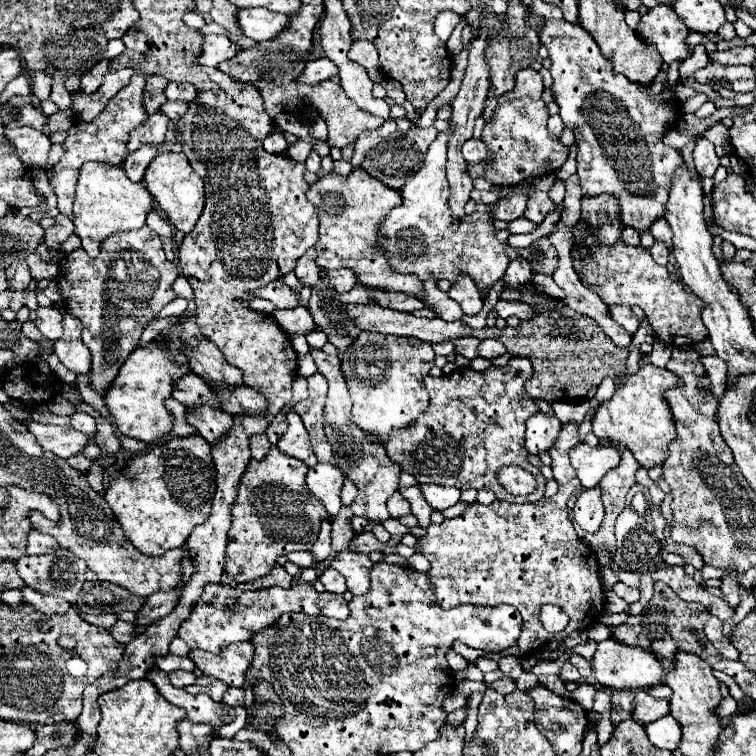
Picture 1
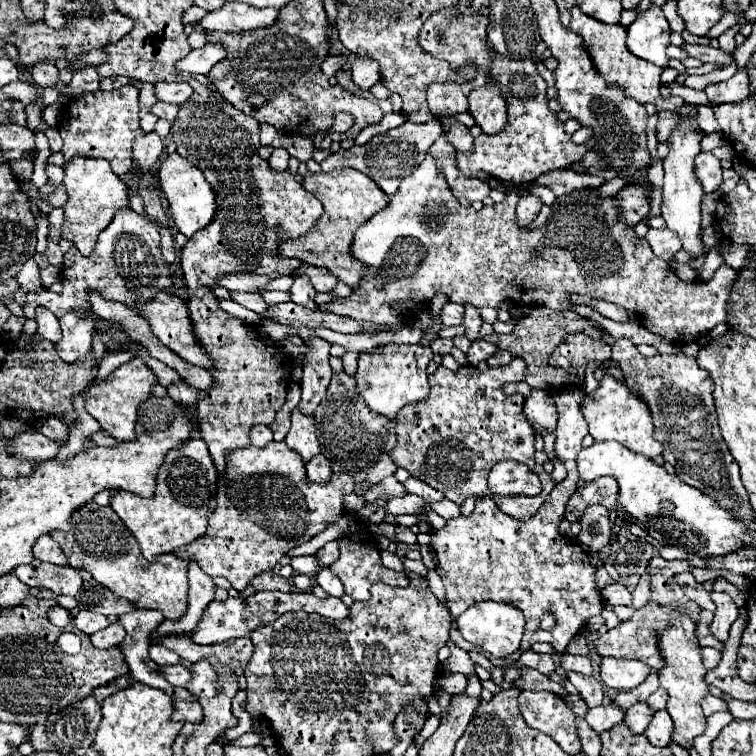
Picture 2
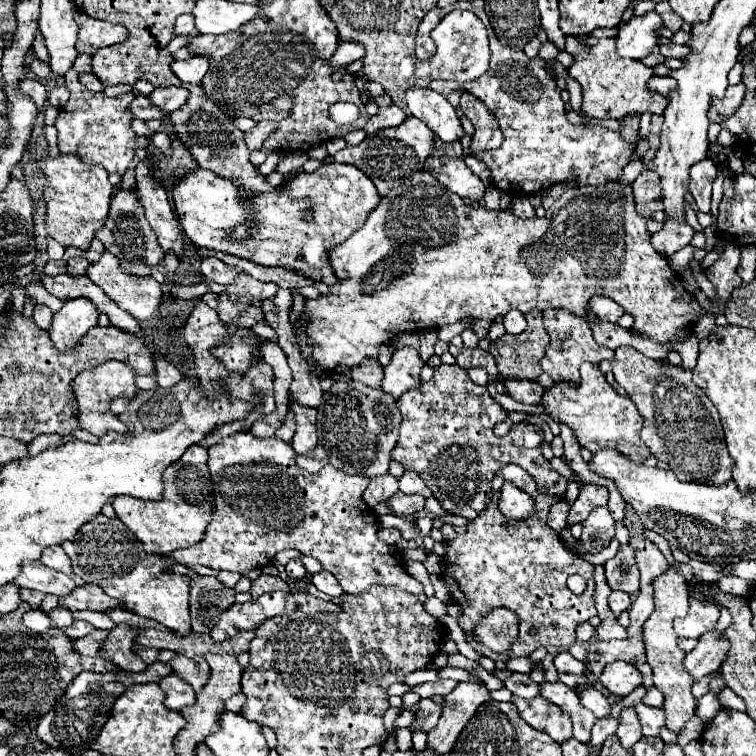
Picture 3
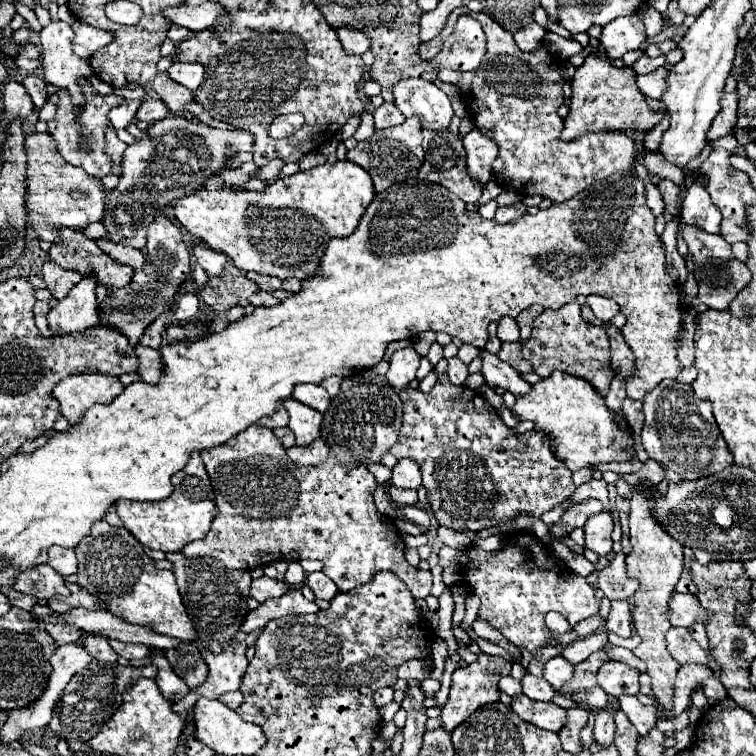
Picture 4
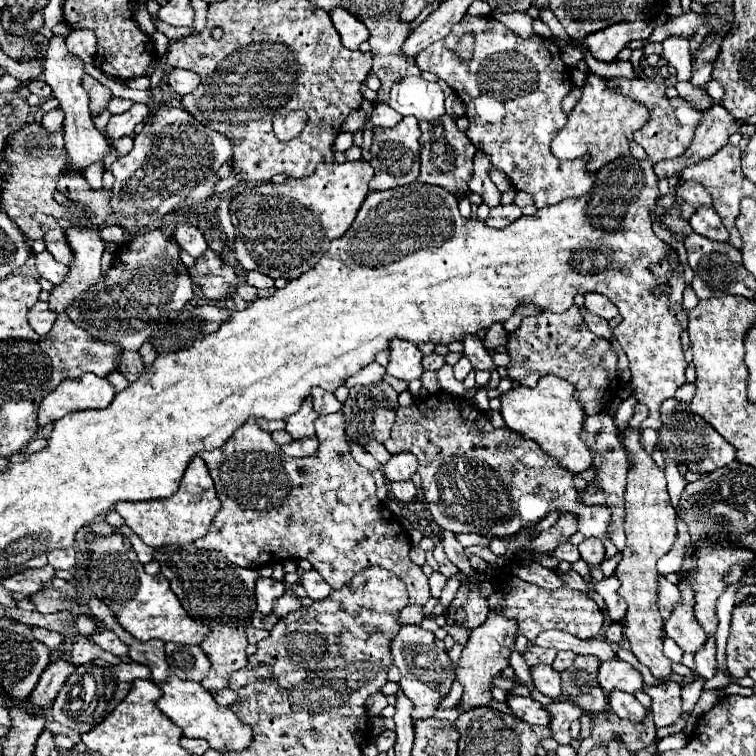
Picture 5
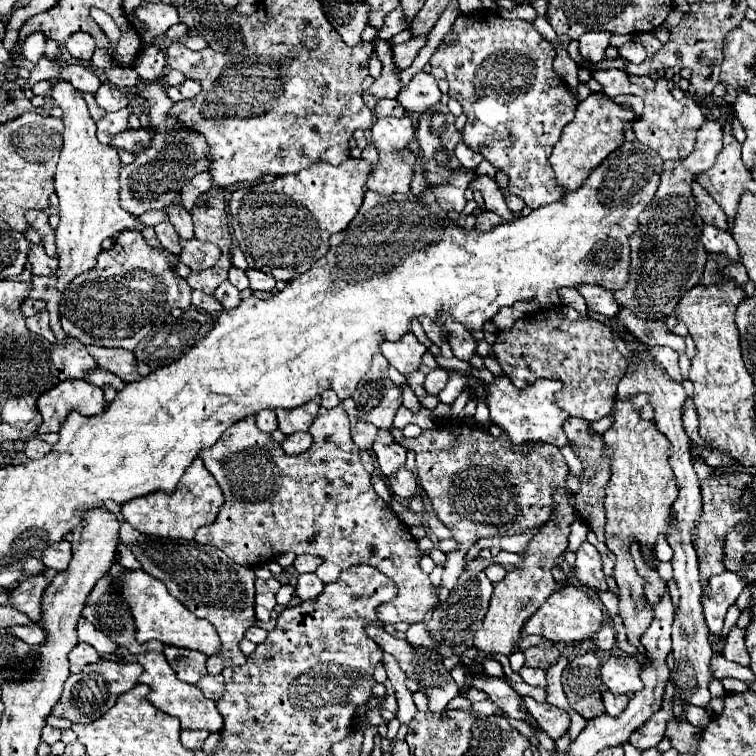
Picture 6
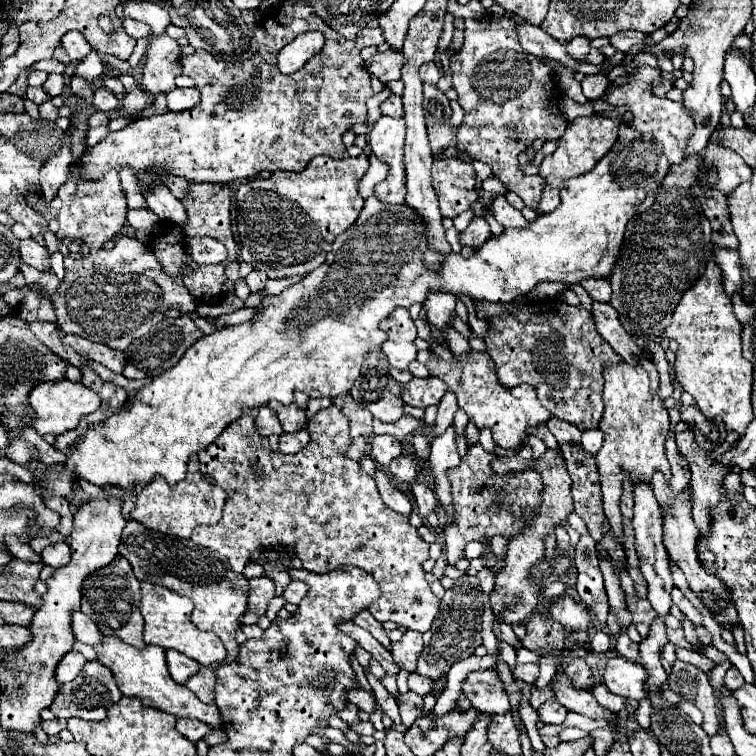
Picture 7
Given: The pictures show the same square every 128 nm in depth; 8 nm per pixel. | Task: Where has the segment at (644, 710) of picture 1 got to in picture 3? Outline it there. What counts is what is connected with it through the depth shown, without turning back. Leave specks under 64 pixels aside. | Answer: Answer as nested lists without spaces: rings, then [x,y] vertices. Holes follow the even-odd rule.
[[[626,708],[622,712],[616,736],[620,738],[624,748],[630,748],[632,744],[636,744],[642,738],[642,724],[640,724],[640,718],[638,718],[634,708]]]

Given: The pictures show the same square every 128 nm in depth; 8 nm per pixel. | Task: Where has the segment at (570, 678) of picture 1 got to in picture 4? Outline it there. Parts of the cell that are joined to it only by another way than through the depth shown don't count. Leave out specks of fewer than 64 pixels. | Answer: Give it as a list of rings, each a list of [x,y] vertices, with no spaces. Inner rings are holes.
[[[596,708],[594,710],[594,738],[600,744],[612,744],[614,740],[614,714],[610,708]]]

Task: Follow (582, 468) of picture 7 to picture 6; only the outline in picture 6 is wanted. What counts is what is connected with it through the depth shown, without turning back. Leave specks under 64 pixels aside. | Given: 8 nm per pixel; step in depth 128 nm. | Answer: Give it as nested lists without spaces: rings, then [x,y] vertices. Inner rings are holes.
[[[570,418],[570,422],[564,424],[564,432],[566,436],[572,440],[574,444],[574,454],[582,460],[584,464],[584,470],[582,470],[582,476],[580,476],[580,490],[576,492],[576,506],[580,506],[580,514],[586,516],[586,520],[590,522],[592,530],[596,532],[598,540],[604,542],[606,536],[604,536],[604,526],[606,526],[606,510],[604,510],[604,496],[606,496],[606,484],[610,480],[610,456],[608,450],[604,448],[604,440],[602,440],[602,434],[594,434],[588,426],[586,420],[580,420],[580,418]]]

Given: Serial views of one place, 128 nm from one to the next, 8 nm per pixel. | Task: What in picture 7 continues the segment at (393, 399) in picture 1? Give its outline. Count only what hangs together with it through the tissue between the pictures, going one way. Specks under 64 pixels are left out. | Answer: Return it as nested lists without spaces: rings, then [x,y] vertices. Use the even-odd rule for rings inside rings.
[[[396,308],[392,320],[384,320],[384,332],[388,334],[388,338],[382,344],[382,352],[388,356],[390,366],[398,370],[408,370],[408,364],[418,354],[418,348],[414,346],[416,326],[408,310]]]

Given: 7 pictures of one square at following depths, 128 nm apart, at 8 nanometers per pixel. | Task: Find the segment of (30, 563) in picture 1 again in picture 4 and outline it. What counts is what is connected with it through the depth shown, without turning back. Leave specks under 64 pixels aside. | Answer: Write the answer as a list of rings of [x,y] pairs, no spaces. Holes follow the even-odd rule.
[[[38,564],[20,572],[14,588],[18,592],[32,594],[38,600],[48,600],[52,596],[70,596],[66,580],[48,564]]]

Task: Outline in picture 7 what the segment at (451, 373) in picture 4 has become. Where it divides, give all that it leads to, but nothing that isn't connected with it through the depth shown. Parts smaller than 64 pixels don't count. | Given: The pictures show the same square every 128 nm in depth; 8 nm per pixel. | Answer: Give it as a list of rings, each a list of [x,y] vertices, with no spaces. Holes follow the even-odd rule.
[[[428,376],[428,378],[412,378],[408,384],[404,384],[402,398],[410,406],[428,408],[432,404],[438,404],[446,390],[448,390],[448,386],[438,378],[432,378],[432,376]]]

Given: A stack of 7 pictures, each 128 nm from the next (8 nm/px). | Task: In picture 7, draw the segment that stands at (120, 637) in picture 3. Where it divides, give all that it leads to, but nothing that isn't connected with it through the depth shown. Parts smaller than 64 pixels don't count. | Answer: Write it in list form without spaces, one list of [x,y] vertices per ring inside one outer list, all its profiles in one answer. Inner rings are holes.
[[[68,652],[62,660],[60,660],[60,664],[58,664],[58,668],[56,668],[56,678],[64,684],[64,682],[70,682],[70,680],[74,680],[78,674],[80,674],[80,670],[84,668],[84,664],[86,664],[86,658],[80,654],[80,652]]]

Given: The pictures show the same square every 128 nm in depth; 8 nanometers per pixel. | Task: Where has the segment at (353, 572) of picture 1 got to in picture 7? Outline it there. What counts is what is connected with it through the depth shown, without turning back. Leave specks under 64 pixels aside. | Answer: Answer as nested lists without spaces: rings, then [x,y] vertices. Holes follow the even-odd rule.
[[[330,406],[318,410],[312,420],[308,420],[310,442],[304,450],[294,456],[272,452],[268,438],[256,432],[256,408],[244,412],[242,418],[234,420],[206,450],[198,454],[200,470],[216,480],[216,484],[226,490],[226,506],[222,520],[210,528],[194,528],[192,542],[208,546],[224,554],[232,570],[242,572],[250,562],[254,550],[270,550],[278,546],[294,546],[304,568],[316,574],[326,574],[342,564],[354,564],[370,572],[380,588],[382,596],[369,606],[368,610],[378,622],[396,622],[410,630],[426,632],[440,610],[440,600],[432,594],[430,584],[424,580],[422,562],[428,558],[428,544],[418,536],[416,528],[410,526],[408,516],[390,510],[376,488],[376,482],[362,470],[360,462],[350,460],[346,450],[350,446],[348,418],[340,406]]]

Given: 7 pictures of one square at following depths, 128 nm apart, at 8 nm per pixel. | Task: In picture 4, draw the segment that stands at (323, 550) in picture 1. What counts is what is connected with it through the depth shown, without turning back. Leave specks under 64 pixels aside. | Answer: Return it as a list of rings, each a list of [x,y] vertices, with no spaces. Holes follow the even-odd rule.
[[[292,560],[292,562],[288,562],[288,570],[286,570],[286,574],[284,574],[284,580],[292,586],[292,588],[298,588],[298,586],[302,586],[304,584],[304,570],[302,570],[302,566],[300,566],[300,562],[296,562],[296,560]]]

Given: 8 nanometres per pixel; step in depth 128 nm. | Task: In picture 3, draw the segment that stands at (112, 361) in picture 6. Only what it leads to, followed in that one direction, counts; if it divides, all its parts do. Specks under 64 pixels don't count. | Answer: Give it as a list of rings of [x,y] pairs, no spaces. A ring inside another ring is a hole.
[[[156,352],[154,356],[156,356],[156,376],[154,378],[156,378],[158,386],[160,388],[170,388],[170,386],[178,384],[182,380],[182,372],[174,364],[164,360],[162,354]]]

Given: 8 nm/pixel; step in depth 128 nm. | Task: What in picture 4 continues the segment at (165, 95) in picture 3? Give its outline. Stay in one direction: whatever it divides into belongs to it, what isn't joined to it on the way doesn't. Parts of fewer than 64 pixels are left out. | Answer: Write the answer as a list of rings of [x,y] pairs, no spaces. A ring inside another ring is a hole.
[[[148,98],[148,100],[142,100],[142,106],[138,110],[138,120],[146,120],[148,124],[154,124],[158,120],[164,120],[168,114],[170,110],[162,100]]]

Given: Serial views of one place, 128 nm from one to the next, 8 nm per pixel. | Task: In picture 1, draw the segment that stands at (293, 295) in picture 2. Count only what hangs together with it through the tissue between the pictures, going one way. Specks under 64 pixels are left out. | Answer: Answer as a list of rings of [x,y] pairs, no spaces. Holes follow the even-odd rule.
[[[310,248],[298,262],[294,272],[298,274],[298,278],[302,280],[304,286],[314,286],[318,276],[320,276],[320,268],[316,266],[316,248]]]

